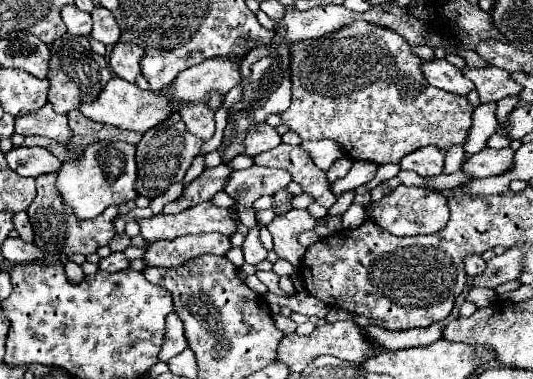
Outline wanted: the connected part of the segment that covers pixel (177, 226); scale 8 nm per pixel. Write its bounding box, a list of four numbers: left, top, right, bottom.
[138,202,236,242]

